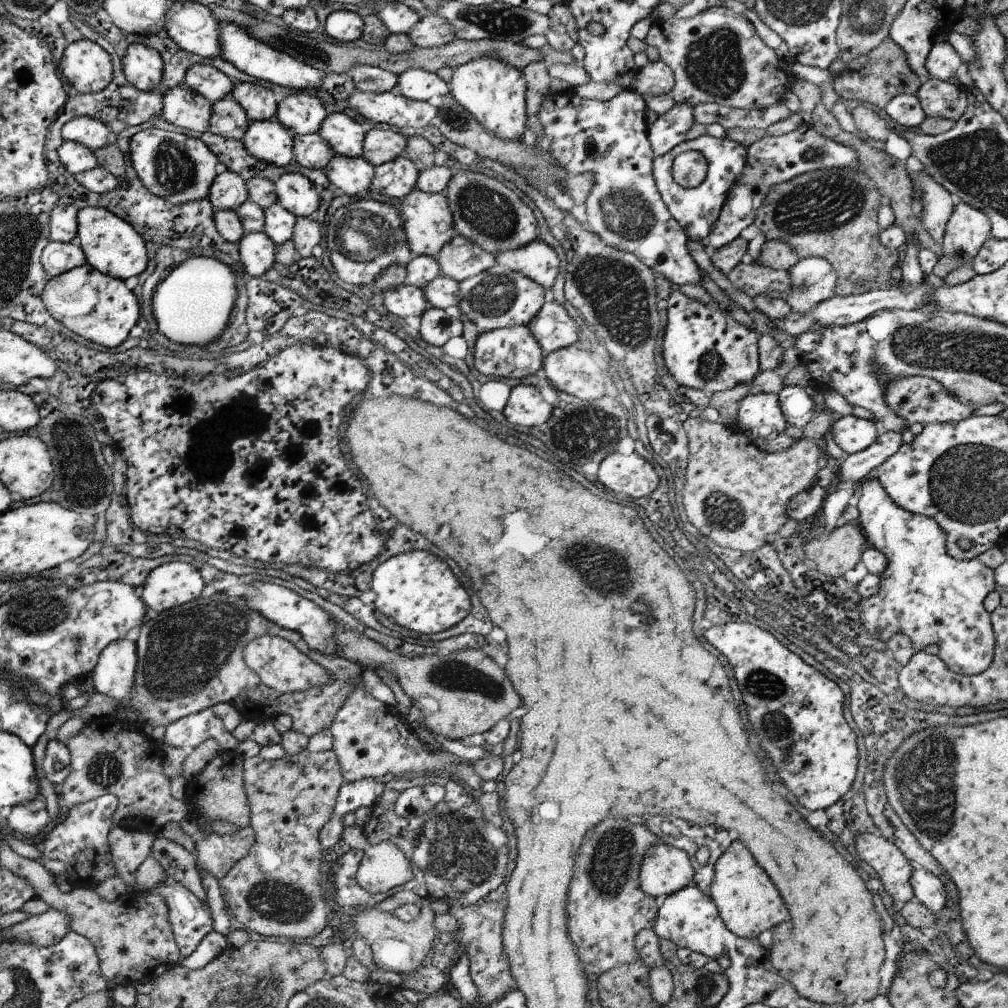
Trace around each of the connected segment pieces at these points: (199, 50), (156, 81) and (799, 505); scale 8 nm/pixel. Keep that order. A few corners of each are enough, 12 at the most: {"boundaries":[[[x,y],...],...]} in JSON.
{"boundaries":[[[171,2],[166,35],[202,58],[223,58],[206,5]],[[132,43],[121,58],[138,92],[162,83],[162,54]],[[814,485],[788,502],[788,519],[800,524],[822,509],[828,490]]]}

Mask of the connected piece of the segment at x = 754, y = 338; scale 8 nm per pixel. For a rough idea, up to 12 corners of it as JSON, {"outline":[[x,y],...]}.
{"outline":[[676,289],[662,352],[708,395],[761,372],[758,332]]}

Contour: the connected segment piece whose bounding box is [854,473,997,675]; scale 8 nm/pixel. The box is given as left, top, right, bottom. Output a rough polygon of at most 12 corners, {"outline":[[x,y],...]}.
{"outline":[[875,473],[854,503],[887,567],[858,606],[882,642],[939,642],[958,675],[991,670],[995,570],[946,550]]}

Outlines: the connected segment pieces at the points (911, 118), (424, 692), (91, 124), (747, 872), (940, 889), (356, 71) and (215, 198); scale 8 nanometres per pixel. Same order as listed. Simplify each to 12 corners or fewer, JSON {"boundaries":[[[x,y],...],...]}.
{"boundaries":[[[900,94],[884,111],[904,128],[916,130],[927,118],[916,95]],[[341,625],[335,654],[397,674],[431,732],[460,741],[522,700],[475,649],[414,657]],[[86,115],[61,128],[64,141],[93,152],[109,144],[107,124]],[[742,842],[715,862],[709,894],[743,939],[788,920]],[[914,866],[914,898],[939,916],[947,903],[943,882]],[[370,65],[347,74],[362,92],[393,91],[398,75]],[[226,171],[207,198],[216,210],[236,211],[249,199],[247,182]]]}

